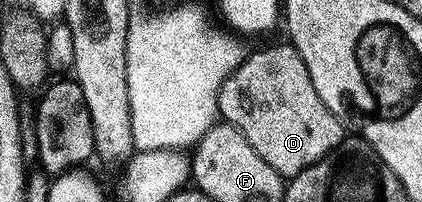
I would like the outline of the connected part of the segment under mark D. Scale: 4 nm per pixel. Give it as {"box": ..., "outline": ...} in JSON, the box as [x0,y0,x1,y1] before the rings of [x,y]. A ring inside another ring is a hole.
{"box":[219,42,345,178],"outline":[[[290,42],[271,44],[268,48],[259,48],[255,53],[244,55],[242,62],[228,74],[225,82],[219,87],[219,114],[226,123],[233,127],[277,170],[277,174],[290,178],[301,174],[321,158],[325,158],[345,139],[345,125],[321,102],[321,94],[313,90],[313,78]]]}

